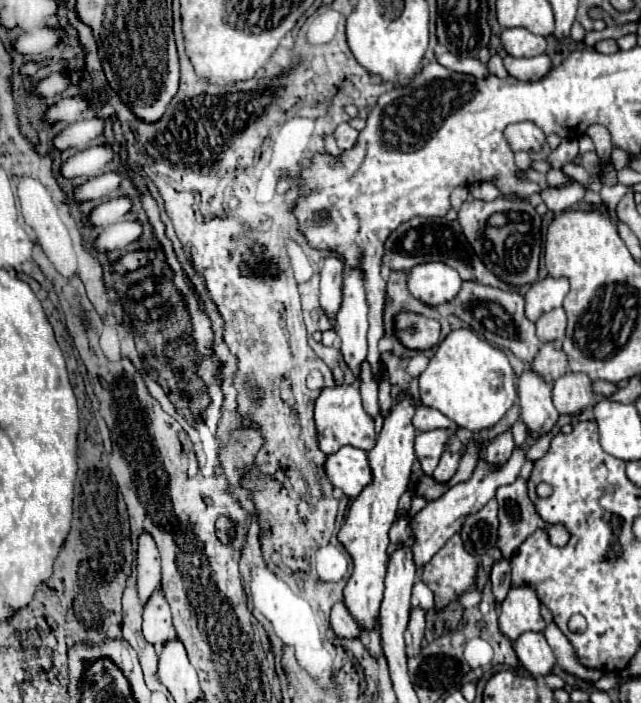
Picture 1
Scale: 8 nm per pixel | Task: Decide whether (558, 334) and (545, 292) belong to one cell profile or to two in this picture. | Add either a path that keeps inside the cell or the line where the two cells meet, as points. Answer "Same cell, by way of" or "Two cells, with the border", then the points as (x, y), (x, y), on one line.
Two cells, with the border (535, 323), (536, 320), (538, 320), (538, 318), (542, 316), (542, 314), (545, 314), (546, 312), (551, 312), (556, 308), (563, 307)

